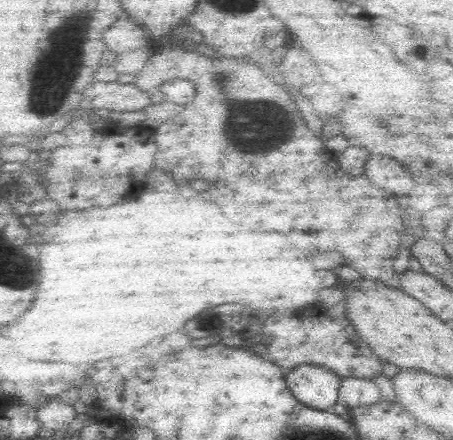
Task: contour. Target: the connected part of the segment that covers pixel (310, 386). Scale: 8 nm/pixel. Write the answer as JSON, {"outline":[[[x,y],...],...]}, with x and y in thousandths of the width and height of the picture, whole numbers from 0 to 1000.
{"outline":[[[695,830],[656,834],[634,852],[634,875],[651,907],[704,934],[751,930],[753,864],[722,836]]]}

